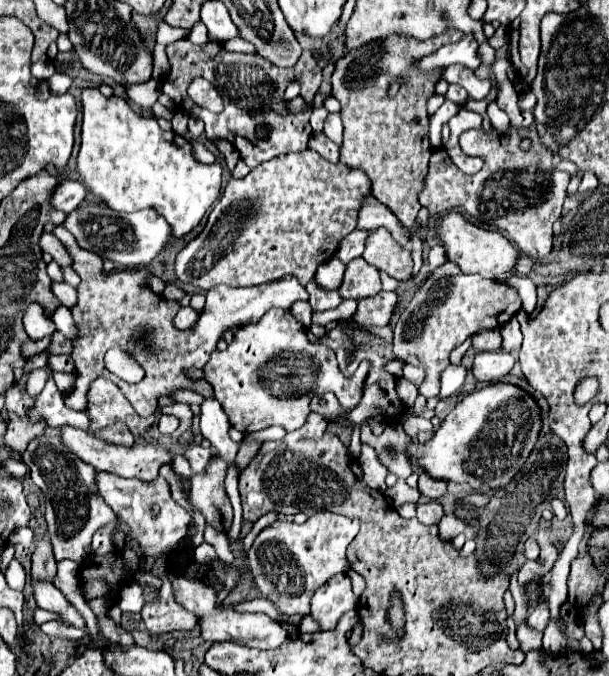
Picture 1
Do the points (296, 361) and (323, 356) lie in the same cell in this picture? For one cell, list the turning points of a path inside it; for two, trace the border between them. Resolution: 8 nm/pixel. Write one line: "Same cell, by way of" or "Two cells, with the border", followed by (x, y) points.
Same cell, by way of (310, 364)

